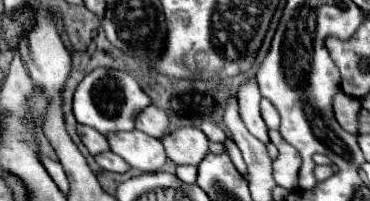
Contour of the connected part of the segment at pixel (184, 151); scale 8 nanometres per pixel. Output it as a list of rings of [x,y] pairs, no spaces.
[[[179,128],[167,134],[163,140],[167,158],[173,164],[193,164],[197,166],[209,152],[209,140],[199,128]]]

